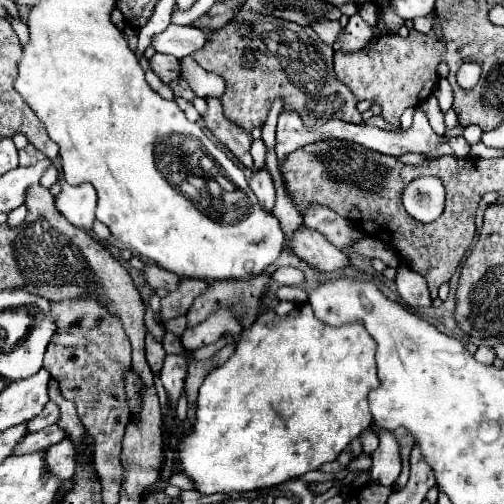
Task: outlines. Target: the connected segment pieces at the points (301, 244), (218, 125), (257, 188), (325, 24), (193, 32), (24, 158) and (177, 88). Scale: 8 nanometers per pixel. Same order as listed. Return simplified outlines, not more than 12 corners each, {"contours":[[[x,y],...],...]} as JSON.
{"contours":[[[307,227],[293,233],[291,249],[319,273],[349,263],[321,233]],[[207,99],[205,127],[243,167],[253,167],[251,133],[225,121],[217,99]],[[255,171],[249,187],[261,209],[271,211],[275,203],[271,175]],[[317,21],[313,31],[333,45],[341,27],[337,21]],[[171,23],[153,37],[159,53],[183,59],[201,49],[199,27]],[[33,145],[18,151],[20,166],[43,160],[43,153]],[[181,77],[169,86],[175,97],[188,101],[195,98],[188,83]]]}

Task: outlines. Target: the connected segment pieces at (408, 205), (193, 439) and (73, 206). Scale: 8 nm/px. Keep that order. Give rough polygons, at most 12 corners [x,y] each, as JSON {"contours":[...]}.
{"contours":[[[419,177],[405,187],[403,205],[421,221],[445,209],[437,177]],[[261,313],[203,381],[177,467],[245,493],[371,425],[375,341]],[[61,183],[57,211],[91,231],[97,193],[93,185]]]}

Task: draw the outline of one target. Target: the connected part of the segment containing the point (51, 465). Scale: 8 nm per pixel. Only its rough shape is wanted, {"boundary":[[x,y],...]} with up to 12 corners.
{"boundary":[[65,439],[45,451],[53,477],[71,479],[75,445]]}

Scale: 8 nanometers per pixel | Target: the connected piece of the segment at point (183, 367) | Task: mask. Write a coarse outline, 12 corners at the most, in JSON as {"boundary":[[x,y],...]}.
{"boundary":[[167,355],[161,381],[171,405],[185,387],[187,361],[183,355]]}

